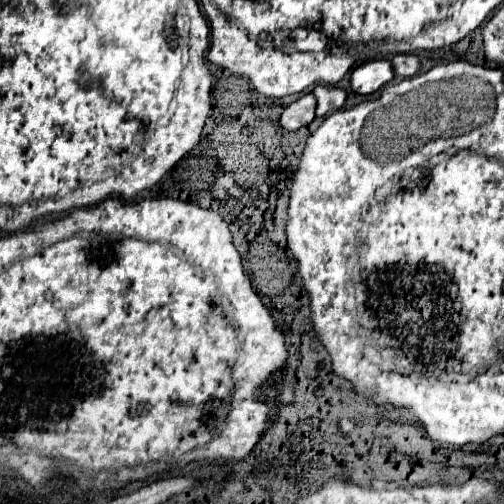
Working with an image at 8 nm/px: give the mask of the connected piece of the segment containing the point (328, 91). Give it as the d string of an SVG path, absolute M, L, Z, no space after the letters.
M334 86L334 88L314 88L312 94L318 100L316 116L326 116L330 112L336 112L346 102L346 90L338 88L338 86Z

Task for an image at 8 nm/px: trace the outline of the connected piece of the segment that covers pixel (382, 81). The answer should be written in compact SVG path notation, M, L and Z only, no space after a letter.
M370 60L360 64L350 78L352 90L358 94L374 94L382 86L394 82L394 66L390 60Z

